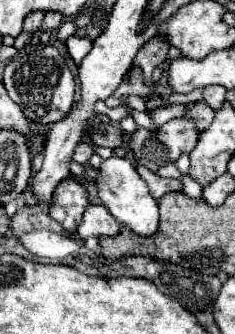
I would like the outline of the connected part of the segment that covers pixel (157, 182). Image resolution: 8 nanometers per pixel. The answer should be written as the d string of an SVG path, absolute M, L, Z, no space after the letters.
M137 165L137 173L147 181L149 191L153 195L155 201L159 201L163 195L171 193L171 191L183 191L183 183L179 179L167 179L167 177L157 177L153 171L149 171L147 167Z

